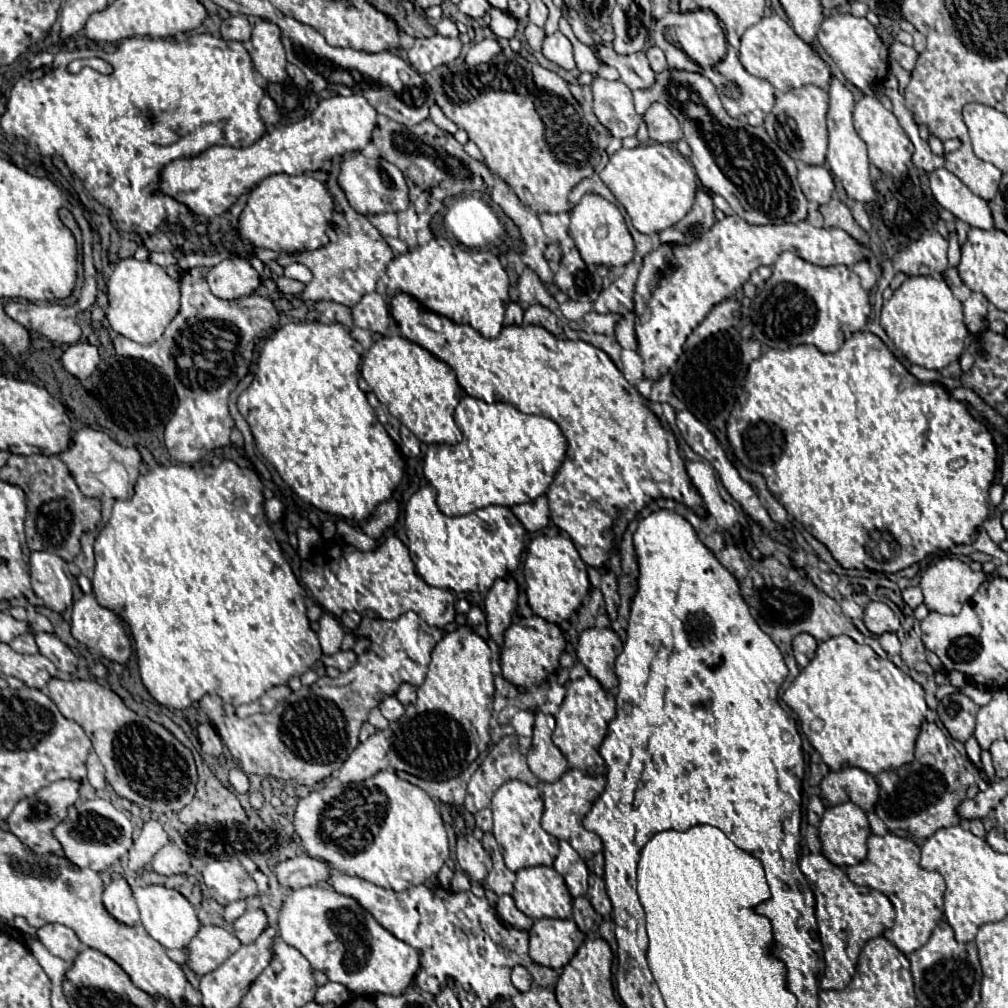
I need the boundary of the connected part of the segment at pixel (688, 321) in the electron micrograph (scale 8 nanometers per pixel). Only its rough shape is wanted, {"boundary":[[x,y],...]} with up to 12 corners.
{"boundary":[[719,220],[659,244],[635,284],[643,376],[659,380],[693,328],[753,270],[793,252],[871,260],[841,228]]}

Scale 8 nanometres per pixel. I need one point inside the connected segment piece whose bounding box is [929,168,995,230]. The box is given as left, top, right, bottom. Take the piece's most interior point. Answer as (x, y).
(949, 191)

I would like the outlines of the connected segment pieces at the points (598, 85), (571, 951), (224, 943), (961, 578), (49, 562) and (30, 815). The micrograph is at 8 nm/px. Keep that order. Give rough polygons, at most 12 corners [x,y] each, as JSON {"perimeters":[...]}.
{"perimeters":[[[595,78],[593,112],[615,138],[635,136],[641,116],[623,82]],[[541,918],[529,930],[529,956],[561,970],[585,934],[573,920]],[[201,926],[185,948],[187,966],[205,976],[241,942],[219,926]],[[957,557],[937,559],[921,576],[929,610],[959,614],[985,582]],[[31,552],[31,588],[55,612],[73,604],[63,558]],[[59,780],[19,800],[9,830],[37,854],[63,854],[55,826],[79,800]]]}

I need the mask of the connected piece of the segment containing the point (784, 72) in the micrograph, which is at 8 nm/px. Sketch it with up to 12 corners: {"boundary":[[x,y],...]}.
{"boundary":[[777,14],[741,36],[749,74],[829,90],[831,66]]}

